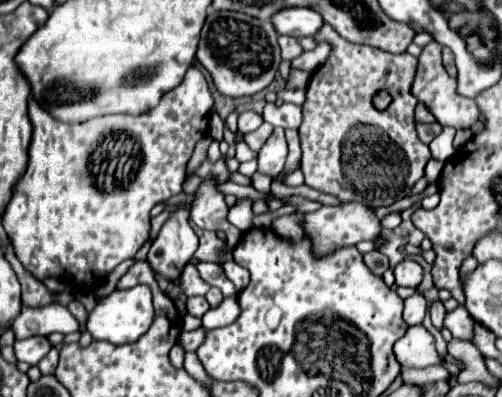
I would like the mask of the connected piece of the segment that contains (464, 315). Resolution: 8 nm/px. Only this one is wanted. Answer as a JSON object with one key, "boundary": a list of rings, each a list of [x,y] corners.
{"boundary":[[[458,306],[452,312],[446,312],[444,316],[444,326],[452,332],[454,338],[462,338],[462,340],[472,340],[472,316],[468,314],[466,306]]]}

